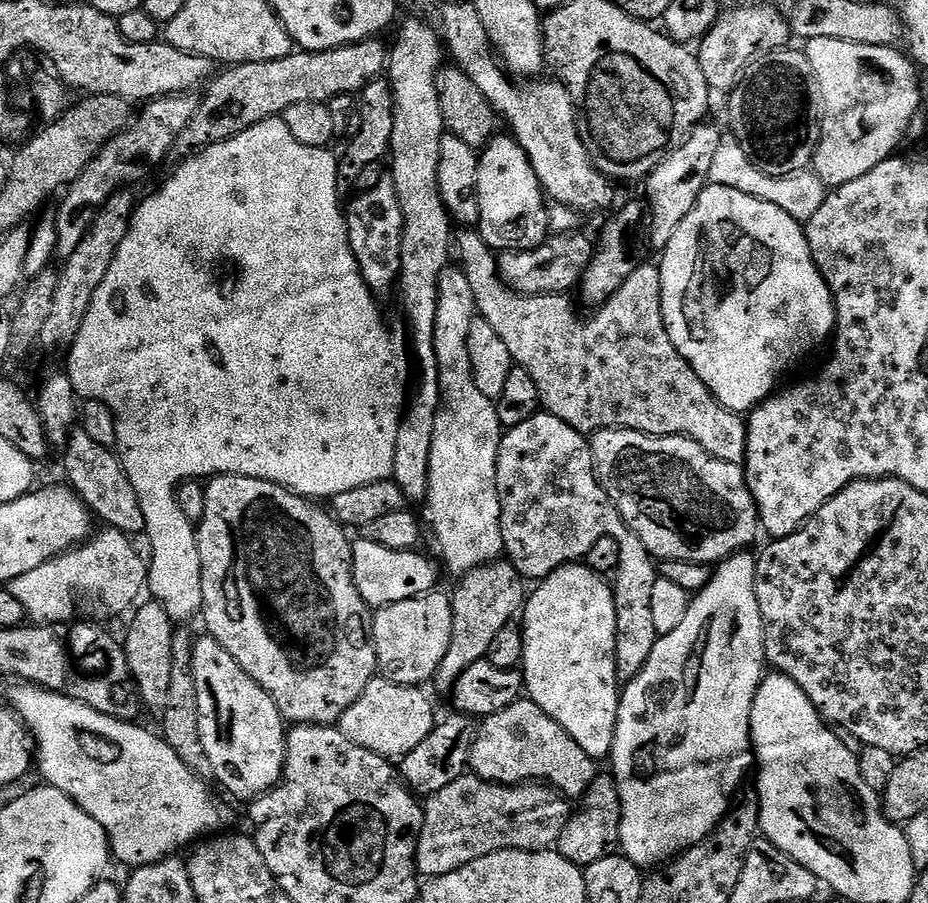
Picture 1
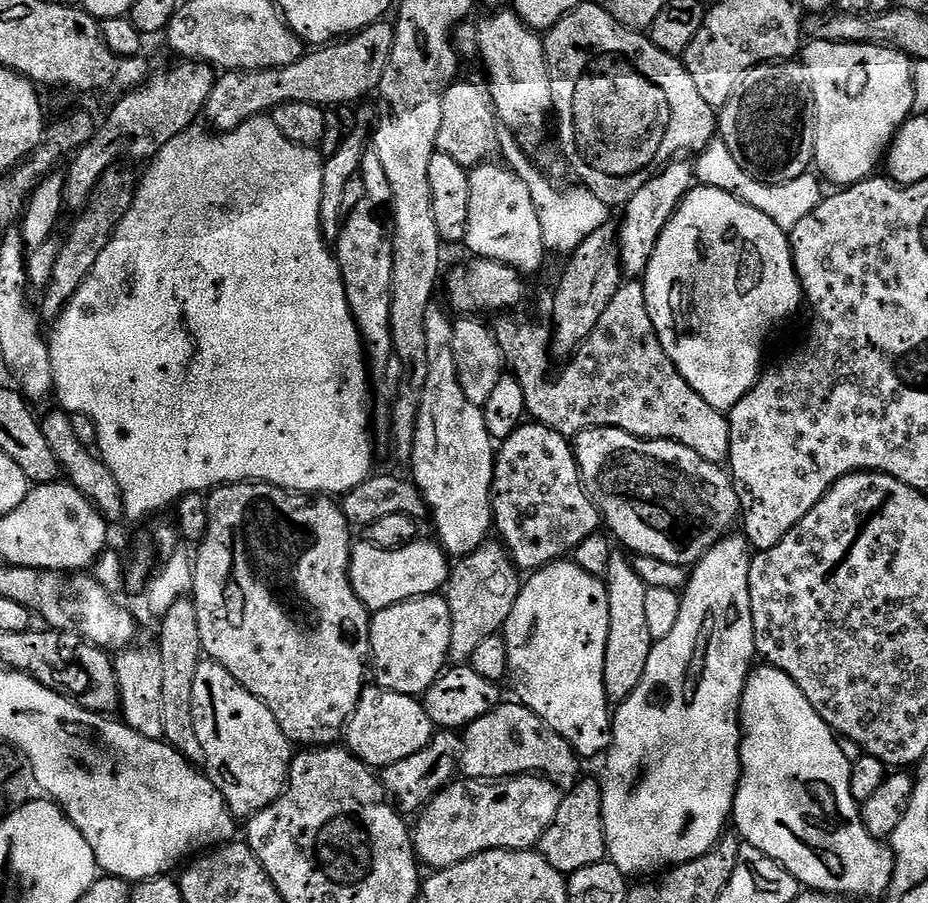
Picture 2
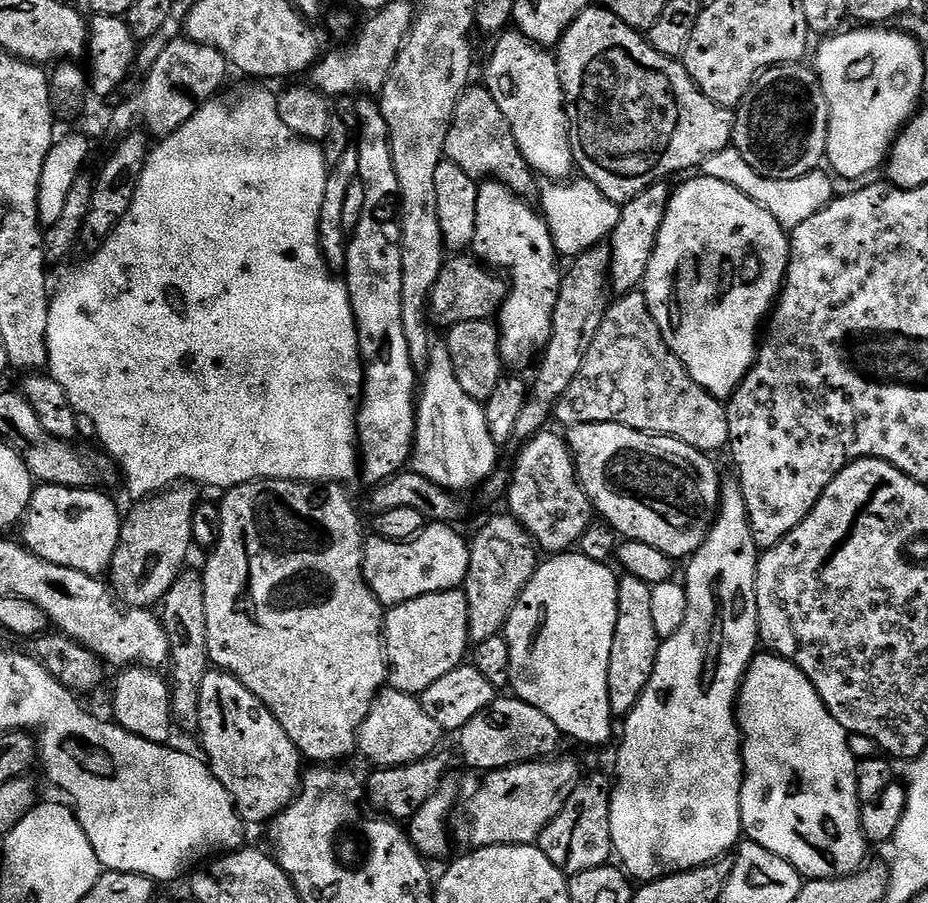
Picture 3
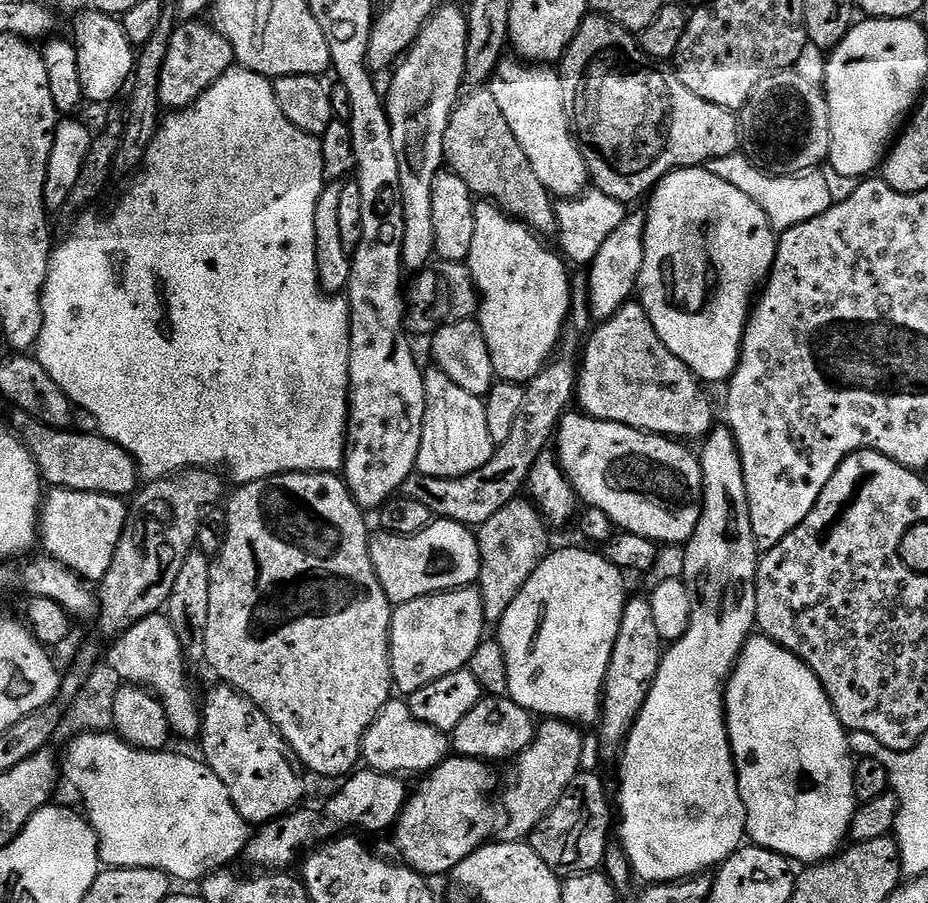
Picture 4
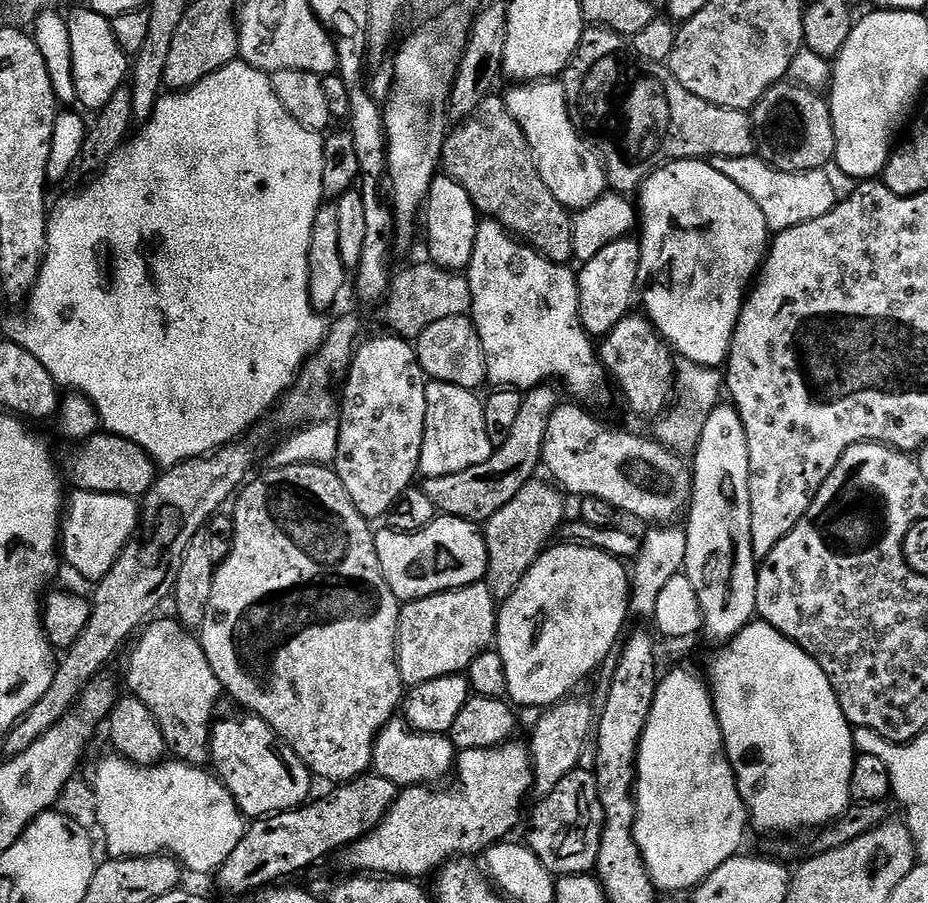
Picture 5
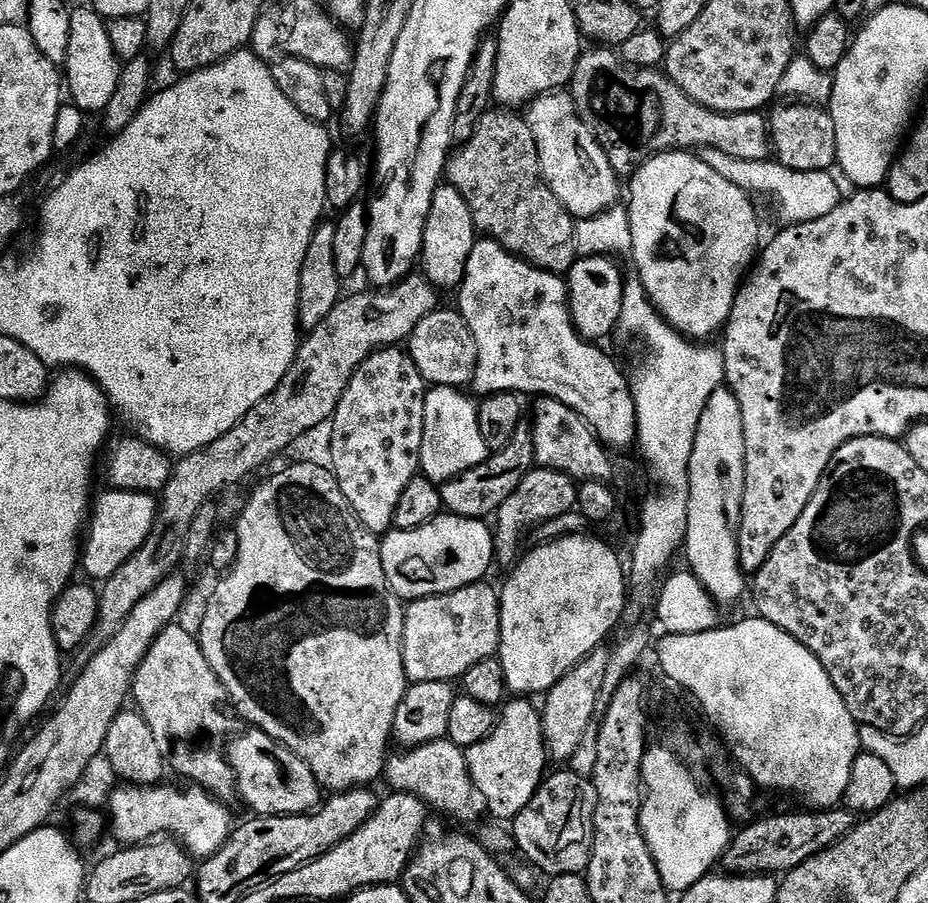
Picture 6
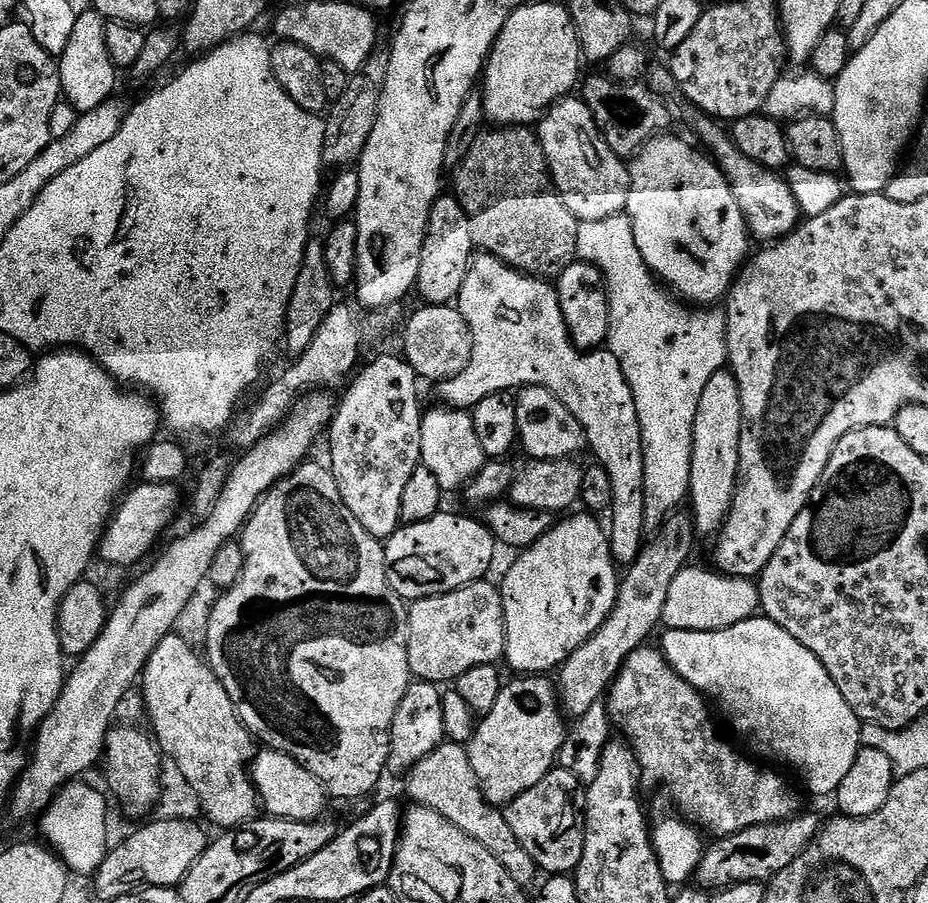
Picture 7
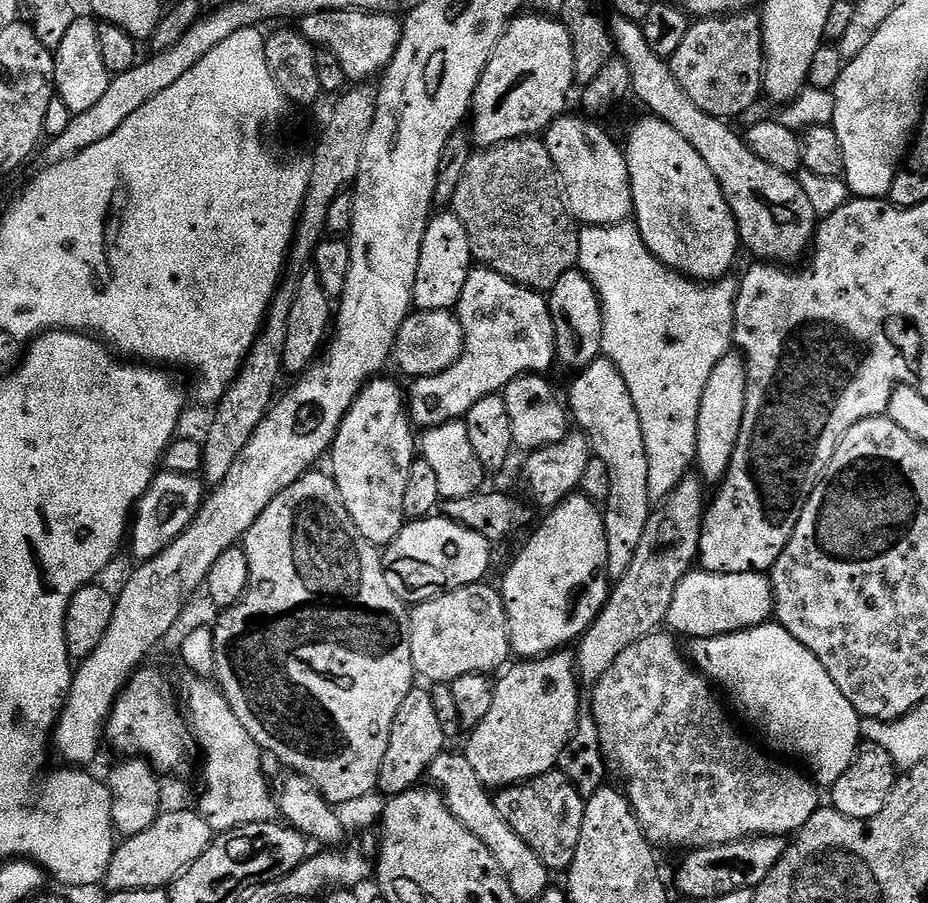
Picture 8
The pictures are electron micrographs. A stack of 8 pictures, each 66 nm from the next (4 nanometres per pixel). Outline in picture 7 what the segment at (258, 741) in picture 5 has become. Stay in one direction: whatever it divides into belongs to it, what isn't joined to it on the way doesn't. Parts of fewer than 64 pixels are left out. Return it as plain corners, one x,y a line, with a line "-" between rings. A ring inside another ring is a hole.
268,746
255,753
250,765
250,775
254,785
255,795
264,803
269,817
278,820
297,820
298,822
314,821
325,815
324,803
329,803
330,797
324,790
324,780
310,774
301,766
299,759
276,746

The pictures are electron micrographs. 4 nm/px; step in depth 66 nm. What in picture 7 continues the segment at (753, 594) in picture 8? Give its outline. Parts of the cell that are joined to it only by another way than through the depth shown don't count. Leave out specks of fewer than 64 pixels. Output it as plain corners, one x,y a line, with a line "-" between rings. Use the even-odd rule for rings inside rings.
689,566
680,571
678,578
674,578
670,594
666,594
666,610
662,621
665,629
717,632
757,615
760,589
751,579
711,571

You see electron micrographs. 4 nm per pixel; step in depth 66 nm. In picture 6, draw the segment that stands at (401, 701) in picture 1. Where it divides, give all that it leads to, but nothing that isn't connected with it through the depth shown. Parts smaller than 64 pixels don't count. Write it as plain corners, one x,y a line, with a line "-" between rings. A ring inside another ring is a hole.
449,740
426,742
417,748
400,750
400,753
389,755
383,779
388,780
392,792
408,792
428,805
429,809
445,812
464,824
472,824
480,815
485,815
484,801
477,792
472,775
468,769
468,754

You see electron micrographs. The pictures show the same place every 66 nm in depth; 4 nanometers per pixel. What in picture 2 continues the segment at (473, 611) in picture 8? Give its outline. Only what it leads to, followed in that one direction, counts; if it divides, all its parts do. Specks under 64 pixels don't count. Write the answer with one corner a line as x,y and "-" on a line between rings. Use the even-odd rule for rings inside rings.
443,595
419,596
405,604
395,604
375,613
372,621
372,655
374,680
379,687
407,696
423,697
440,673
445,671
452,654
452,607

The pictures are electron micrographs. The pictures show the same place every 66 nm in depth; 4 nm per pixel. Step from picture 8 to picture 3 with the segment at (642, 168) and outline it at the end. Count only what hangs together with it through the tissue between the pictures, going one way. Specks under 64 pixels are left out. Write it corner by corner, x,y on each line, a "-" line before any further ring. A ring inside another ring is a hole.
703,174
696,175
688,178
693,178
693,180
686,181
677,192
675,189
668,199
668,209
662,218
662,226
658,230
654,254
650,258
650,266
644,275
642,291
648,303
650,314
658,326
666,346
688,367
690,378
694,378
694,382
698,382
698,386
702,386
713,396
728,398
744,381
744,375
756,363
758,337
761,335
762,325
767,321
780,295
780,290
784,286
784,277
788,275
790,236
773,216
766,210
762,210
762,206
758,206
758,202
746,198
746,194
742,194
742,190
734,190
734,186
730,186
726,182
718,182
718,178
710,178

